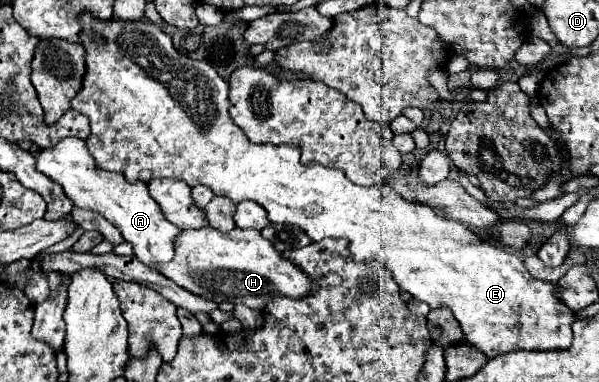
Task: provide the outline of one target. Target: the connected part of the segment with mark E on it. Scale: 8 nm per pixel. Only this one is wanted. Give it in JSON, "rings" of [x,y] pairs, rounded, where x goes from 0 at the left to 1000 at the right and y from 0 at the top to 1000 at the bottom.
{"rings":[[[190,45],[184,55],[160,55],[154,86],[167,92],[174,107],[164,113],[147,86],[130,86],[120,102],[144,128],[144,191],[137,233],[120,259],[120,285],[150,312],[154,348],[144,364],[144,385],[164,437],[200,448],[217,474],[247,479],[250,469],[287,463],[311,474],[317,490],[344,484],[357,510],[374,510],[391,531],[424,526],[444,547],[454,584],[497,589],[521,631],[578,620],[594,683],[631,673],[654,709],[671,762],[715,793],[718,809],[748,804],[785,903],[801,914],[811,935],[865,914],[935,919],[952,908],[958,819],[945,819],[945,798],[928,777],[932,746],[891,730],[861,668],[815,631],[801,631],[778,589],[728,563],[721,542],[674,526],[648,484],[591,484],[564,442],[538,432],[508,437],[497,385],[421,374],[381,301],[381,217],[347,165],[297,139],[284,92],[274,86],[267,65],[237,50],[207,55]]]}

